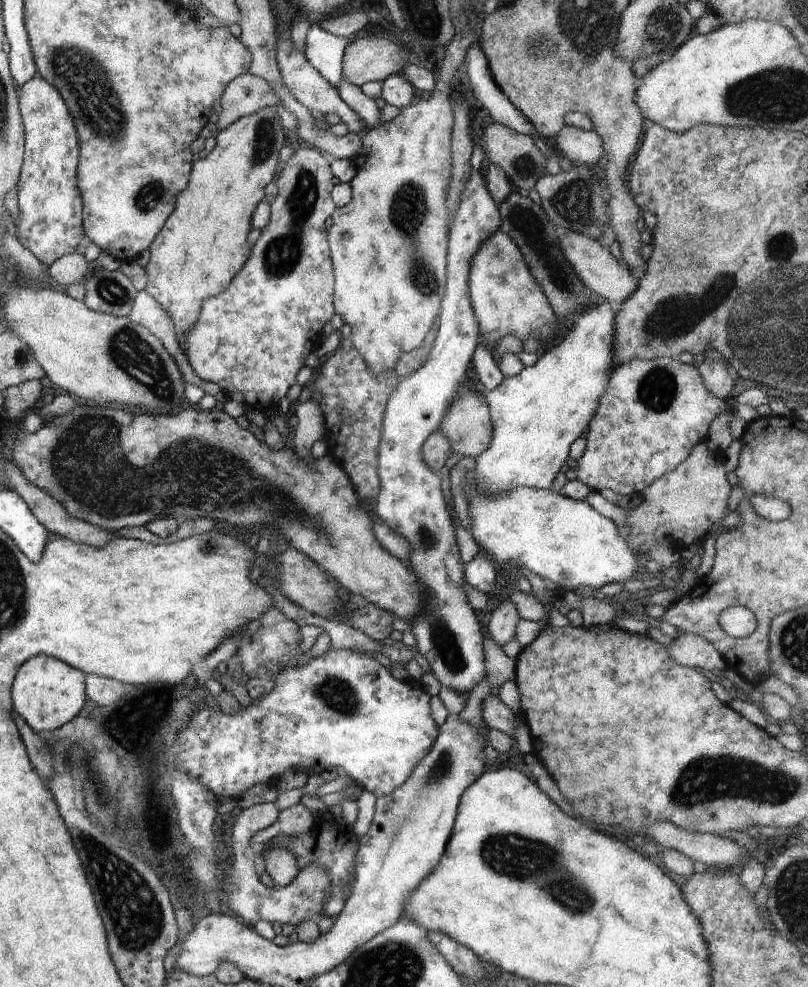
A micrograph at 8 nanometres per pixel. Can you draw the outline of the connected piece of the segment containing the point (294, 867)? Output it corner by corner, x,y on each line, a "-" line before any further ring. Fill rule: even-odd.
282,845
270,847
263,858
276,888
288,886
300,871
294,853

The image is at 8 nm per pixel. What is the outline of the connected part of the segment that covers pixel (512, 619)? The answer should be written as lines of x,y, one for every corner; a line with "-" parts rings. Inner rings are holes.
509,599
503,600
496,610
490,612
488,632
498,646
504,646
515,637
515,628
519,621
515,604

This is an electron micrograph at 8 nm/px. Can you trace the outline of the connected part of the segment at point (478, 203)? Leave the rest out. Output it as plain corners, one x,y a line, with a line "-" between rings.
473,168
469,170
469,177
464,183
463,189
460,193
459,203
457,204
456,212
453,214
453,219
449,224
449,241
447,244
447,285
445,290
444,298
441,300
441,311
439,312
440,316
440,325
438,326
439,330
434,338
434,343
431,346
431,351
428,357
428,360
424,363
424,366
421,366
416,372
409,374
407,377
404,377
398,383
398,386
390,393
389,399
387,400
387,405
385,408
384,418
383,418
383,427
382,427
382,438
381,443
379,444
378,449
378,474
380,479
379,493
376,499
376,514
384,520
385,524
389,526
390,529
396,531
399,535
405,538
408,541
411,549
409,550
409,557
406,560
406,566
418,577
419,584
421,585
421,590
424,591
421,596
426,597
421,602
422,610
411,620
411,631
416,639
416,649
426,660
426,663
431,667
430,671
434,676
441,682
441,686
447,686
456,692
463,693
469,692
471,694
472,688
482,680
485,676
485,658
484,658
484,649
483,649
483,633
480,631
480,625
478,625
478,620
474,614
474,609
468,605
468,600
466,599
466,592
464,591
465,576
464,576
464,563
460,558
460,549
458,549
458,543
456,543
456,535
454,523
451,519
451,515
446,507
446,502
444,501
444,496
442,496
442,490
440,489
441,479
438,473
428,468
427,462
424,462
423,459
423,444
425,440
433,432
439,429
439,426
444,420
445,414
448,414
448,409
451,408
452,401
455,400
457,396
457,391
461,388
461,385
464,385
468,377
466,372
468,372
468,364
470,364
471,358
473,357
474,351
476,350
477,343
480,342
481,330
478,324
478,319
476,318
476,313
474,307
472,306
472,301
470,300
469,295
469,273
471,272
472,259
475,257
475,254
479,252
479,248
484,244
484,241
488,237
491,237
496,231
499,230
501,225
501,214
499,213
499,206
496,204
495,200
491,197
489,190
487,189
486,183
482,175
480,175
479,170
474,170

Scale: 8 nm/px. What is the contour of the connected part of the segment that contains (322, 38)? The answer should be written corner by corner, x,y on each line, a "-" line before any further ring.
315,22
309,28
303,55
308,62
334,87
343,80
342,59
352,37
337,37
322,30

